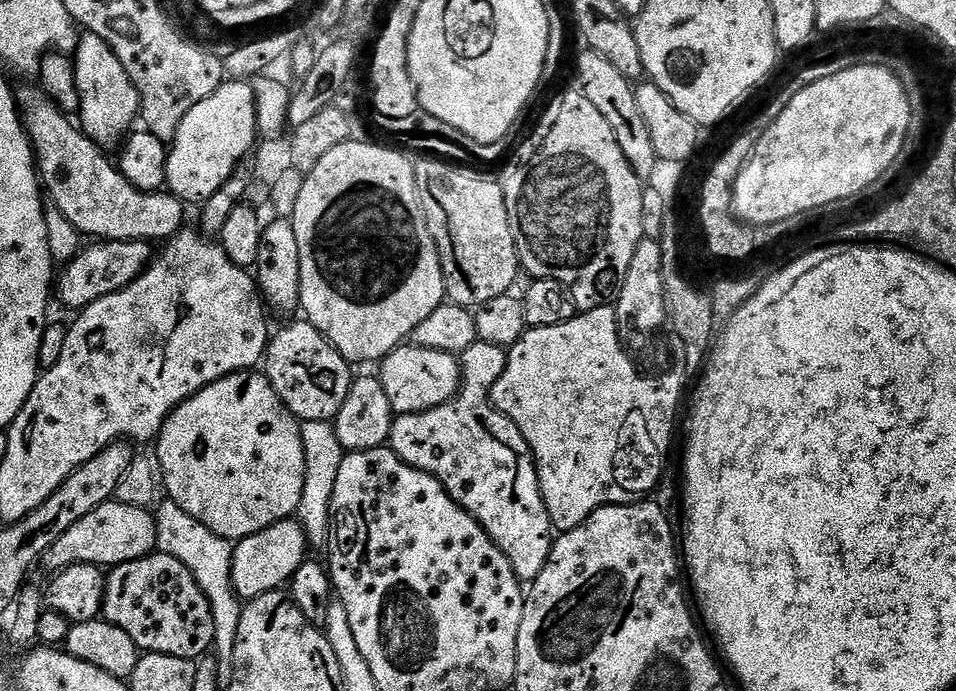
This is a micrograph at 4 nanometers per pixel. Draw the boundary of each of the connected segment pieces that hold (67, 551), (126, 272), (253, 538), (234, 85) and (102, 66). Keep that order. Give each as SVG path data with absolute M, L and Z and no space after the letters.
M109 502L90 510L86 518L74 522L42 558L43 567L59 570L75 564L115 566L152 555L156 545L156 518L149 509Z
M105 240L89 244L92 245L89 248L81 247L77 255L59 269L54 284L58 300L60 296L66 307L76 308L75 310L83 310L98 298L132 284L154 259L153 245L147 240Z
M289 518L279 520L276 524L271 524L266 530L258 534L250 534L246 539L239 541L233 550L233 590L241 601L247 602L258 598L267 592L275 592L283 589L292 579L292 575L302 566L309 555L310 541L304 534L304 527L295 519Z
M225 79L210 98L202 98L202 102L198 102L198 106L191 108L186 118L182 118L178 134L167 149L167 191L185 205L203 205L210 194L222 190L236 169L249 159L258 144L258 130L254 91L249 81Z
M81 35L74 53L74 63L80 95L79 127L101 149L109 150L117 143L116 148L133 131L132 123L137 123L140 114L138 90L134 82L130 82L130 74L122 70L122 62L118 62L114 50L110 50L102 38Z

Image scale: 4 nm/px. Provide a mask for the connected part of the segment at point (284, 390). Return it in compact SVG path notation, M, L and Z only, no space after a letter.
M299 318L285 328L275 329L269 339L262 371L274 386L278 398L296 415L296 419L335 421L354 379L350 362L307 319Z

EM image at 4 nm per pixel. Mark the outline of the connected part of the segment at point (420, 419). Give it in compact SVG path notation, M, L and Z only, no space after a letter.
M477 339L470 350L459 357L461 378L460 390L442 406L431 408L425 412L411 412L405 416L397 415L392 421L392 451L402 458L404 464L422 470L440 481L444 488L458 502L460 507L477 520L486 530L486 534L506 554L510 566L514 566L514 574L522 582L531 582L542 574L542 566L552 553L554 529L552 519L546 510L546 502L540 493L540 483L536 477L536 461L532 459L532 451L522 438L518 426L506 418L492 405L492 387L494 382L506 370L508 365L507 351L490 342Z

